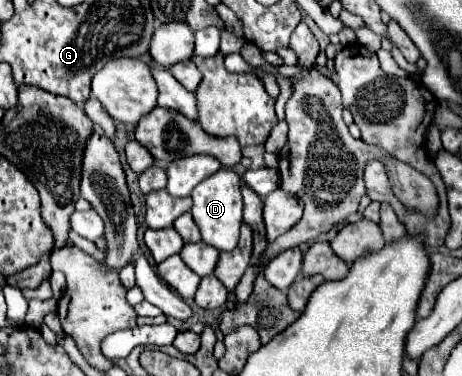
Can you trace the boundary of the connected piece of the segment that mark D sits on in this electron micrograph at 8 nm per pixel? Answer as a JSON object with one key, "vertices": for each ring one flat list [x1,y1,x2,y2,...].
{"vertices":[[219,170,215,176,199,182,191,194,193,198,193,220,197,222,203,240,217,250,233,250,239,242,239,228,243,224,243,198,239,190,241,178,233,170]]}

